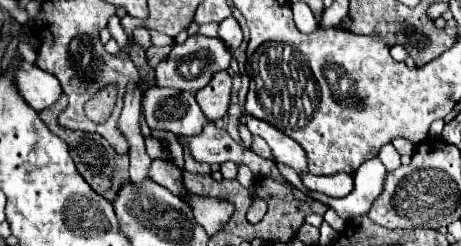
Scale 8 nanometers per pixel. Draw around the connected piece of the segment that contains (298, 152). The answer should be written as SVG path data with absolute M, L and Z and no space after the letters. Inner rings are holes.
M247 115L245 125L249 127L249 131L253 135L259 135L259 137L263 137L267 141L267 145L269 145L269 149L273 153L273 161L277 161L277 165L291 167L299 177L309 173L307 153L295 139L287 137L285 133L281 133L273 125L269 125L269 123L261 121L261 119L255 119L251 115Z

